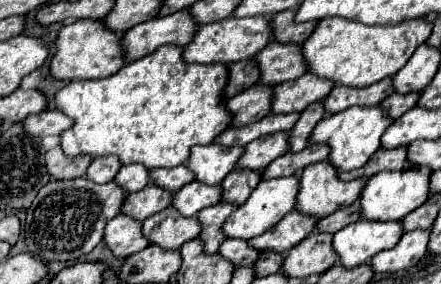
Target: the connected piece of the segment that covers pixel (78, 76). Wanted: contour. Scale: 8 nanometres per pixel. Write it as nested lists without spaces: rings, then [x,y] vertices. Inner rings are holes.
[[[81,18],[65,24],[57,38],[57,52],[51,62],[51,76],[57,80],[97,80],[119,72],[125,66],[121,34],[115,34],[103,20]]]

